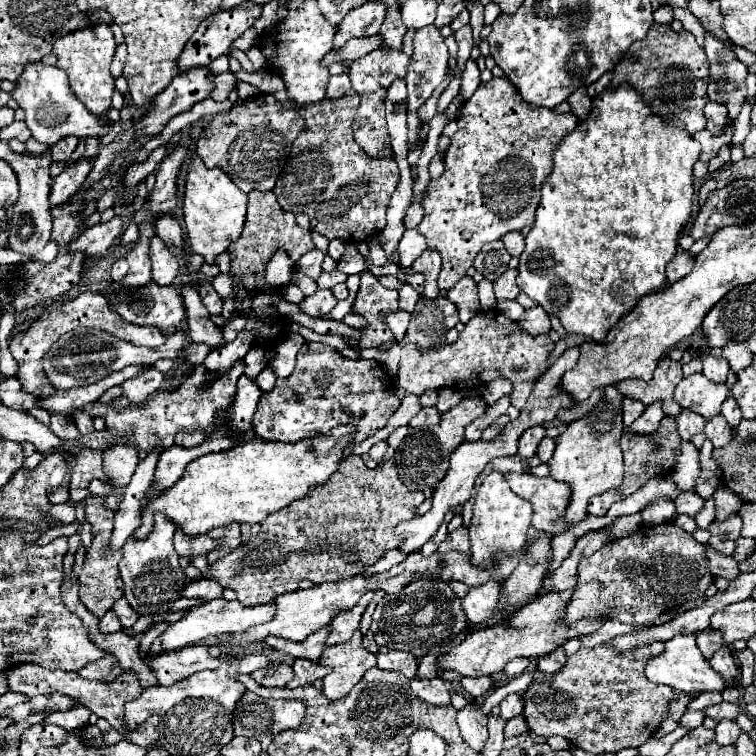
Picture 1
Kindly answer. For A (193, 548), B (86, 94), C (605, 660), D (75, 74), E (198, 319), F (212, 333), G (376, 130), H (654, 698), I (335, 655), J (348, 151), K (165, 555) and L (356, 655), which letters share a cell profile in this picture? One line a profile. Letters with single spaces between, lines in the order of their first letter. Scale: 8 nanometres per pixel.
A
B D
C H
E F
G
I L
J
K

